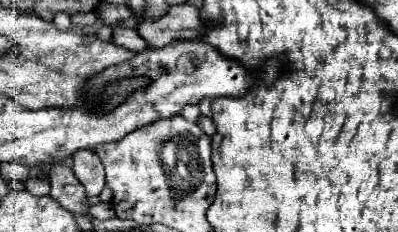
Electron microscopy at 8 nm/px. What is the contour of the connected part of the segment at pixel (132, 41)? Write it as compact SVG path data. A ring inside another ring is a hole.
M118 28L114 30L114 41L116 44L135 52L142 52L150 46L140 37L135 28Z

